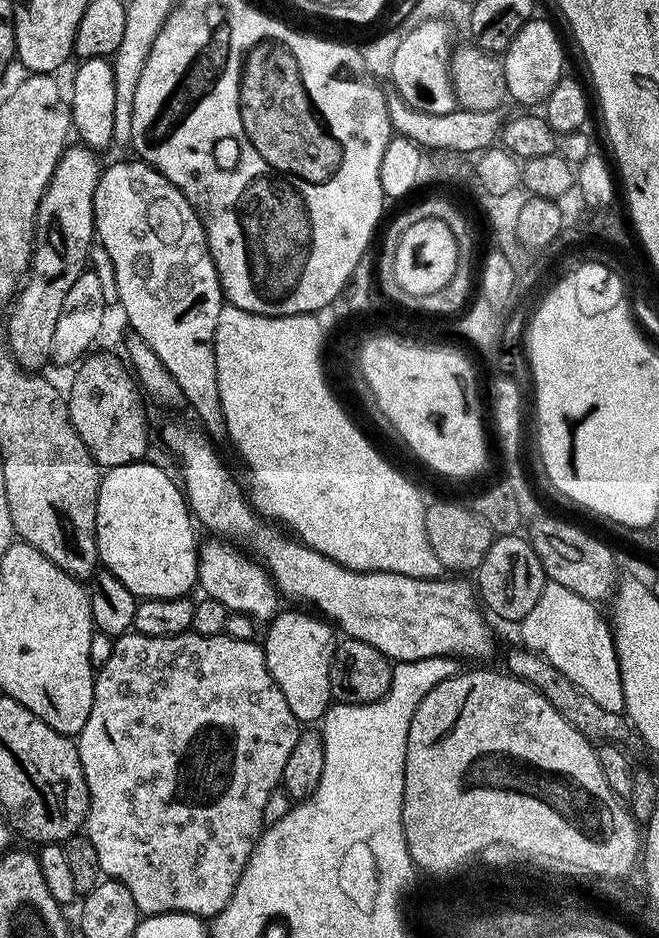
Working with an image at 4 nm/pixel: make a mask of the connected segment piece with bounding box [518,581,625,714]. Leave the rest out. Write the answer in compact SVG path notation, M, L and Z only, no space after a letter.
M547 581L538 603L519 621L521 645L550 662L556 670L584 693L589 694L602 710L622 714L625 694L622 692L620 663L611 625L600 614L595 603L580 597L562 584Z

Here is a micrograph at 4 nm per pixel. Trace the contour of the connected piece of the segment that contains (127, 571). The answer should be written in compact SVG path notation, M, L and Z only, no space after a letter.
M135 462L128 465L120 465L117 468L109 468L100 477L100 489L97 496L97 554L99 556L99 563L103 565L107 571L113 572L115 576L120 579L122 586L126 586L138 598L147 598L150 600L173 600L179 596L187 597L188 591L191 588L195 589L198 584L198 577L196 571L200 565L200 558L198 555L198 543L196 544L196 532L192 529L194 525L194 517L186 503L185 497L177 488L172 488L172 480L166 473L160 472L160 468L156 464L148 464L149 462Z

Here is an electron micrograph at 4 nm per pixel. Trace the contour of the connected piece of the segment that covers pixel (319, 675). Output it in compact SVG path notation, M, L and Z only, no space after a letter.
M284 610L270 621L267 628L264 640L262 636L266 666L278 690L282 690L286 706L290 706L296 720L323 721L324 713L333 703L330 666L338 643L333 625L308 610Z

